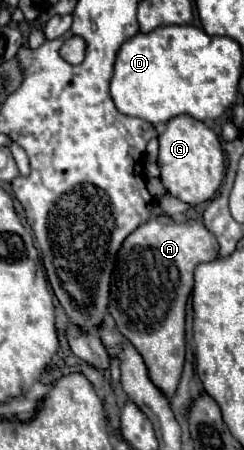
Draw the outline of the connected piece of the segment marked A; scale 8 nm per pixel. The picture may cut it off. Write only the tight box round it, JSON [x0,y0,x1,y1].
[107,217,219,399]

